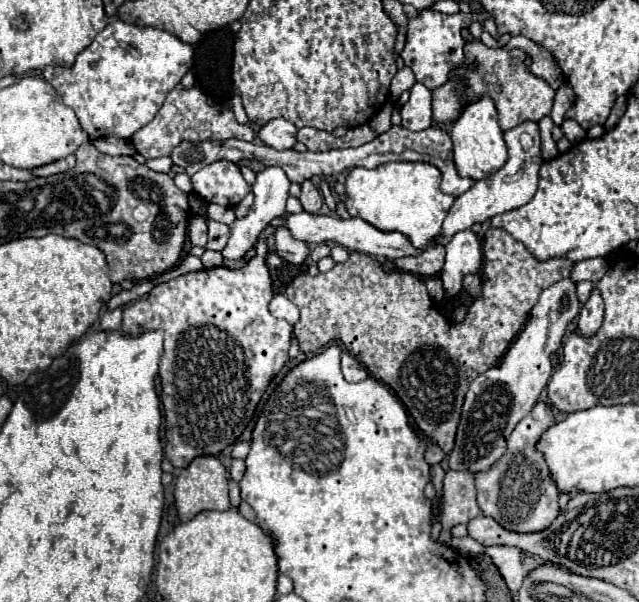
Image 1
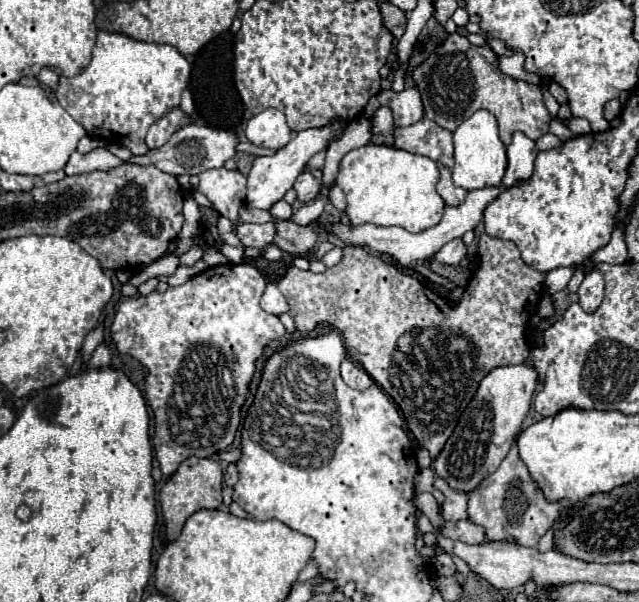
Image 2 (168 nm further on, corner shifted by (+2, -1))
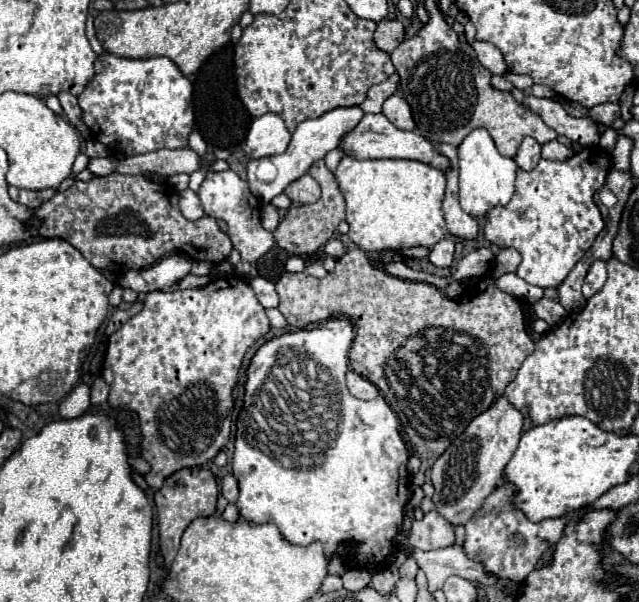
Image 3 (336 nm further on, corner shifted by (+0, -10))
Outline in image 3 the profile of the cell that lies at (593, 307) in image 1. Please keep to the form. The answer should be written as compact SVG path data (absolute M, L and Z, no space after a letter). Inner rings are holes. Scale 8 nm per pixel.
M594 260L588 274L586 274L584 286L582 286L584 298L594 296L604 286L604 282L606 282L606 262L604 260Z

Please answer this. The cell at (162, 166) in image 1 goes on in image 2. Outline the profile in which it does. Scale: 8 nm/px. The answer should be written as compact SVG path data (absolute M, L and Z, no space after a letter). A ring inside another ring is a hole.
M100 31L90 65L76 77L60 77L56 99L90 137L124 145L134 155L142 155L148 153L144 133L158 117L178 107L190 75L191 64L168 43L146 43L124 33Z

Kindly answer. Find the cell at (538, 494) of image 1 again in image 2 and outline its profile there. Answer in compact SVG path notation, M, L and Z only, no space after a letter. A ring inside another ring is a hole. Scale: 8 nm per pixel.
M516 439L500 467L494 473L490 473L490 477L484 477L478 489L474 489L468 495L468 519L486 529L488 541L514 541L524 547L536 547L540 537L558 519L558 511L560 505L548 501L542 489L530 477L526 463L518 455Z

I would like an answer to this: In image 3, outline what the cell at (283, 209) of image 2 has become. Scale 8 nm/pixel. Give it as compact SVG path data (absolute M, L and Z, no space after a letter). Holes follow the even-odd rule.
M266 204L266 206L262 208L262 226L272 232L272 230L276 230L278 224L280 224L278 210L276 210L272 204Z

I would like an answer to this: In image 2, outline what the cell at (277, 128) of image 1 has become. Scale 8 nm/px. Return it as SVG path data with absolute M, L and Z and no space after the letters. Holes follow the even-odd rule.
M264 109L254 115L246 125L246 137L250 143L266 149L282 149L292 137L286 117L280 109Z

